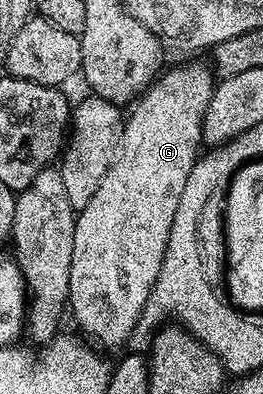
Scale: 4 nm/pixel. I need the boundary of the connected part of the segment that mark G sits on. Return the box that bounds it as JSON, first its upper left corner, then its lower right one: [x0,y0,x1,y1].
[67,63,215,348]

